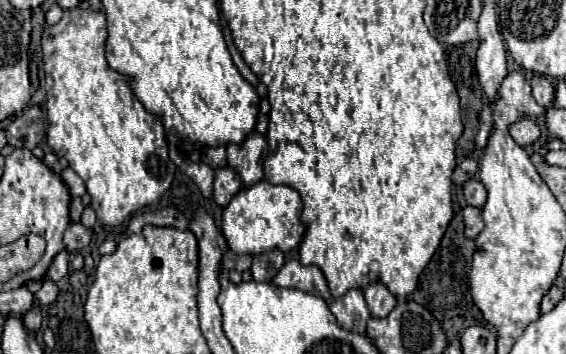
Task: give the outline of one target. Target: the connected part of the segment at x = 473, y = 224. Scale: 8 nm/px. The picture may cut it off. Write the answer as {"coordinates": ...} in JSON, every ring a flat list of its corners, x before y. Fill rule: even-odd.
{"coordinates":[[466,206,464,208,464,224,466,224,466,236,474,240,484,230,482,210,474,208,474,206]]}

